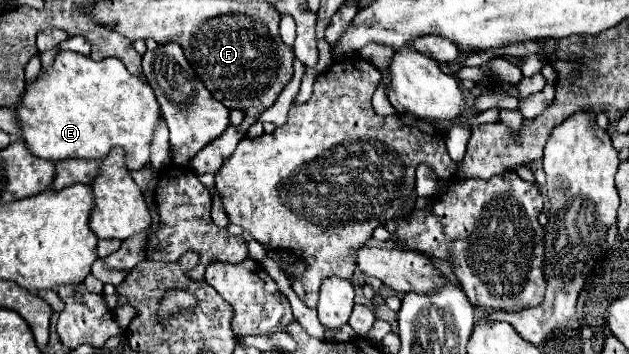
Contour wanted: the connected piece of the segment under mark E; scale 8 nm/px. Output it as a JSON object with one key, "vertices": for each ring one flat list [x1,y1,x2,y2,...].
{"vertices":[[60,51,50,69,40,71,34,83,26,83,26,89,16,107,16,119,22,129,22,141,26,143,32,155,50,161,60,161,68,157,104,159,112,147,122,147,126,153,124,163,130,171,148,165,150,141,156,129,158,115,160,107,150,85,142,81,142,77,130,75,116,57,94,61,72,51]]}

